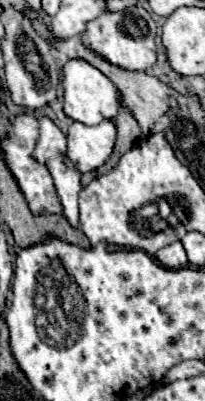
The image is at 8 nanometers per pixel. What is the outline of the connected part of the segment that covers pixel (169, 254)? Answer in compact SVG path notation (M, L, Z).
M174 241L174 243L166 245L166 247L162 247L156 253L156 259L168 269L178 269L178 267L186 267L188 265L188 257L186 257L186 251L184 251L180 241Z

